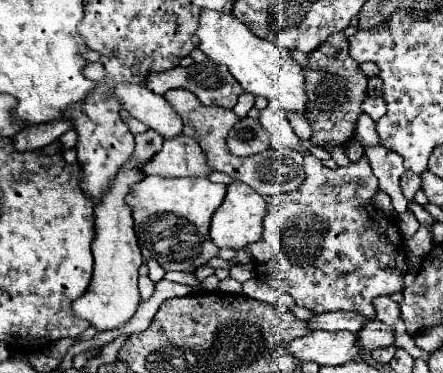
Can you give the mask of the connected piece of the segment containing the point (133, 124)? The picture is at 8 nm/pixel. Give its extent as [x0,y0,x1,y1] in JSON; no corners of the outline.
[120,109,146,135]

